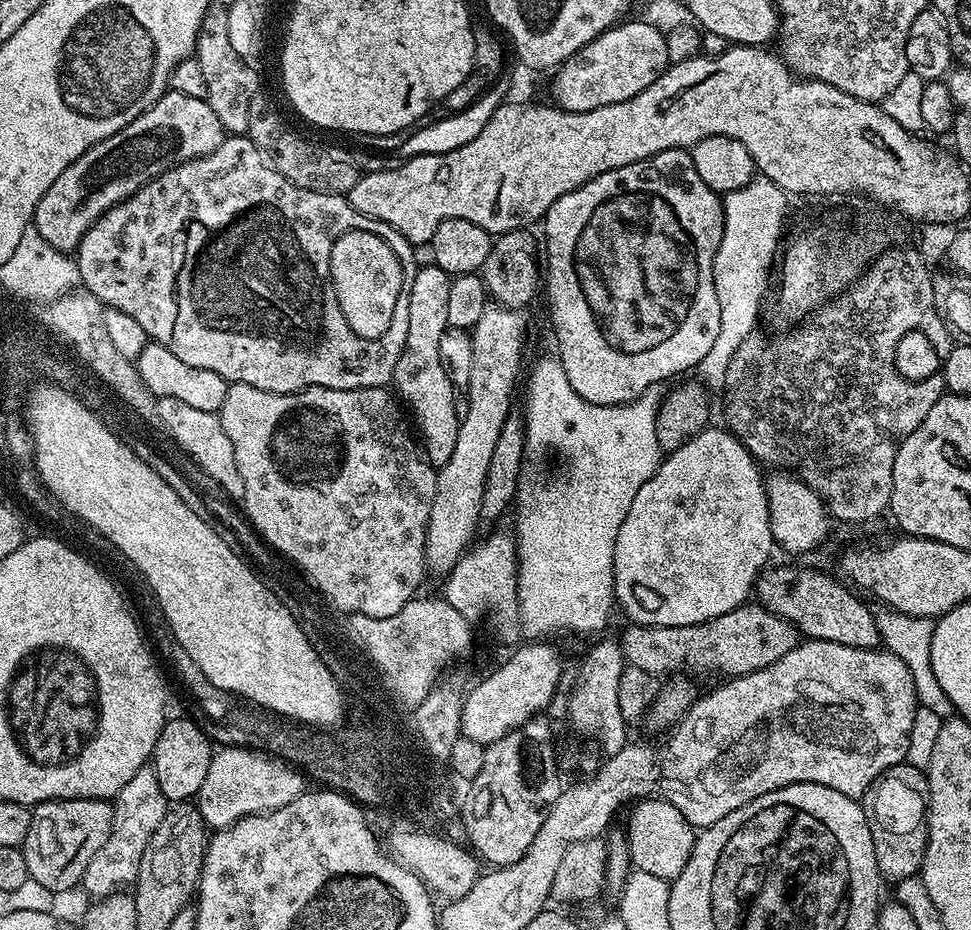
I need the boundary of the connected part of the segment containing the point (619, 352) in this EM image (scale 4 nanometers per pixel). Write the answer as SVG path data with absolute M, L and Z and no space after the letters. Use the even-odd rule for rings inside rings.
M671 148L671 149L670 149L670 150L662 150L662 151L661 151L661 152L659 152L659 153L658 153L658 154L654 154L654 155L653 155L653 156L651 156L651 157L650 157L650 158L646 158L646 159L645 159L645 160L639 160L639 161L638 161L638 162L634 162L634 163L633 163L633 164L631 164L631 165L630 165L630 166L618 166L618 167L617 167L617 168L615 168L615 169L614 169L614 170L606 170L606 171L605 171L605 172L603 172L603 173L602 173L602 174L598 174L598 178L594 178L594 179L593 179L593 180L591 180L591 181L590 181L590 182L586 182L586 183L585 183L585 184L583 184L583 185L582 185L582 186L578 186L578 187L577 187L577 188L575 188L575 189L574 189L574 190L570 190L570 191L569 191L569 192L567 192L567 193L566 193L566 194L562 194L562 198L558 198L558 202L554 202L554 206L550 206L550 210L549 210L549 211L548 211L548 213L546 213L546 214L545 214L545 216L544 216L544 218L543 218L543 221L542 221L542 227L544 227L544 236L545 236L545 238L546 238L546 239L548 239L548 272L547 272L547 268L546 268L546 284L547 284L547 280L548 280L548 312L549 312L549 314L550 314L550 315L552 315L552 332L553 332L553 334L554 334L554 335L556 335L556 348L557 348L557 350L558 350L558 351L560 351L560 353L558 353L558 359L559 359L559 362L560 362L560 365L561 365L561 366L562 366L562 370L566 370L566 378L570 378L570 386L574 386L574 390L575 390L575 391L576 391L576 392L577 392L577 393L578 393L578 395L579 395L579 396L581 396L581 397L582 397L582 398L586 398L586 402L594 402L594 403L595 403L595 404L597 404L597 405L598 405L598 406L610 406L610 405L611 405L611 404L628 404L628 403L629 403L629 402L631 402L631 401L632 401L632 400L637 400L637 399L638 399L638 398L639 398L639 397L640 397L640 396L641 396L641 395L642 395L642 394L643 394L643 392L647 392L647 391L649 391L649 389L651 389L651 388L652 388L652 387L653 387L653 386L660 386L660 385L656 385L656 384L660 384L660 383L662 383L662 382L663 382L663 380L668 380L668 379L670 379L670 378L671 378L671 376L680 376L680 375L681 375L681 376L680 376L680 377L683 377L683 376L684 376L684 375L685 375L685 374L688 374L688 373L684 373L684 374L683 374L683 372L688 372L688 371L690 371L690 370L691 370L691 368L692 368L692 371L693 371L693 369L695 369L695 368L696 368L696 367L697 367L697 366L699 366L699 365L700 365L700 363L701 363L701 362L702 362L702 358L706 358L706 354L710 354L710 350L711 350L711 349L712 349L712 347L713 347L713 346L714 346L714 342L715 342L715 340L717 340L717 339L718 339L718 330L719 330L719 329L720 329L720 327L721 327L721 326L722 326L722 314L721 314L721 313L720 313L720 311L719 311L719 310L718 310L718 294L714 294L714 274L713 274L713 273L712 273L712 271L713 271L713 270L714 270L714 254L718 254L718 246L719 246L719 245L720 245L720 243L721 243L721 242L722 242L722 234L723 234L723 233L724 233L724 205L723 205L723 203L722 203L722 200L721 200L721 197L720 197L720 196L719 196L719 195L718 195L718 193L716 193L716 192L715 192L715 191L714 191L714 190L710 190L710 186L706 186L706 182L702 182L702 178L701 178L701 176L699 176L699 174L698 174L698 170L694 170L694 162L693 162L693 161L692 161L692 153L691 153L691 151L688 151L688 150L685 150L685 149L682 149L682 148Z

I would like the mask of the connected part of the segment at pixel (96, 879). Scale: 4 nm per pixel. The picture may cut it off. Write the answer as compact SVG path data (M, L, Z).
M150 766L138 770L138 774L130 778L126 786L114 797L112 805L115 810L112 832L105 846L90 860L80 883L95 899L109 896L110 893L135 883L146 846L149 845L154 831L161 825L168 809L168 801L158 783L158 774L154 774Z

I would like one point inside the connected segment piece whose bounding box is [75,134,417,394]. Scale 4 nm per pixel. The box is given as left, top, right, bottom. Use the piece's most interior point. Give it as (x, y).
(224, 261)

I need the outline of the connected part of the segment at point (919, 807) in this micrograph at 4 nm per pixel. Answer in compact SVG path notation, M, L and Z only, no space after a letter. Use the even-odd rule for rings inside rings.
M907 762L890 766L864 791L862 807L866 814L866 822L870 826L870 834L874 838L874 854L878 862L878 870L885 881L905 880L919 873L924 861L924 851L928 841L928 777L925 769L915 768Z

